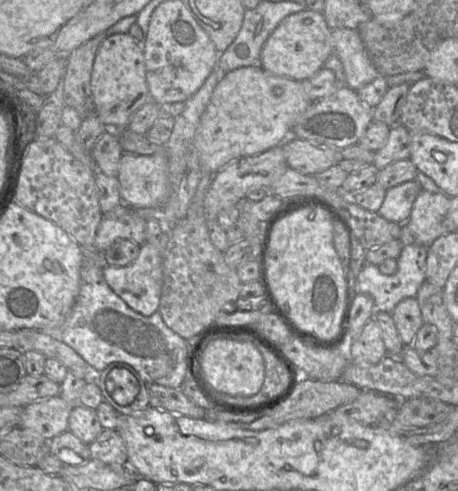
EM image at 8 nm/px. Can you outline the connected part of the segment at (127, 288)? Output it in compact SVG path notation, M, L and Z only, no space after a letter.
M143 243L138 257L130 265L123 267L106 265L103 276L114 293L135 312L151 316L158 310L163 286L162 252L159 247Z

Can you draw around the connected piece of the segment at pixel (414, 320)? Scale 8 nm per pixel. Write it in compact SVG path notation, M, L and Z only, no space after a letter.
M415 297L401 300L390 313L404 345L412 345L423 319Z

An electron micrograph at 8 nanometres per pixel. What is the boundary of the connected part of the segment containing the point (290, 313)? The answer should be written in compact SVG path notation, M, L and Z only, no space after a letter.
M323 208L300 209L274 225L264 273L274 302L296 328L324 342L339 336L346 281L333 244L333 221Z

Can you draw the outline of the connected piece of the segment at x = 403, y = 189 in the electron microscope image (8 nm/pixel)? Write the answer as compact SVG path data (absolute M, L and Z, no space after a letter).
M416 180L387 189L377 214L388 221L404 224L411 214L415 199L422 190Z

